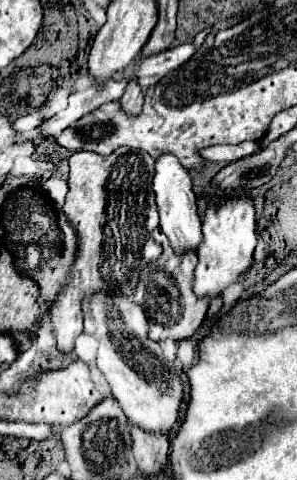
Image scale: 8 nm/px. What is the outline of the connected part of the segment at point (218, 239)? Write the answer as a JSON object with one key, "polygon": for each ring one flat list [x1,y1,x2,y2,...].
{"polygon":[[245,196,226,197,224,205,206,209,202,219,204,241,198,247,198,267,196,267,196,281,194,293,198,297,220,297,226,287,238,283,242,275,252,267,254,261,254,247,258,243,256,237,256,213,252,200]]}

